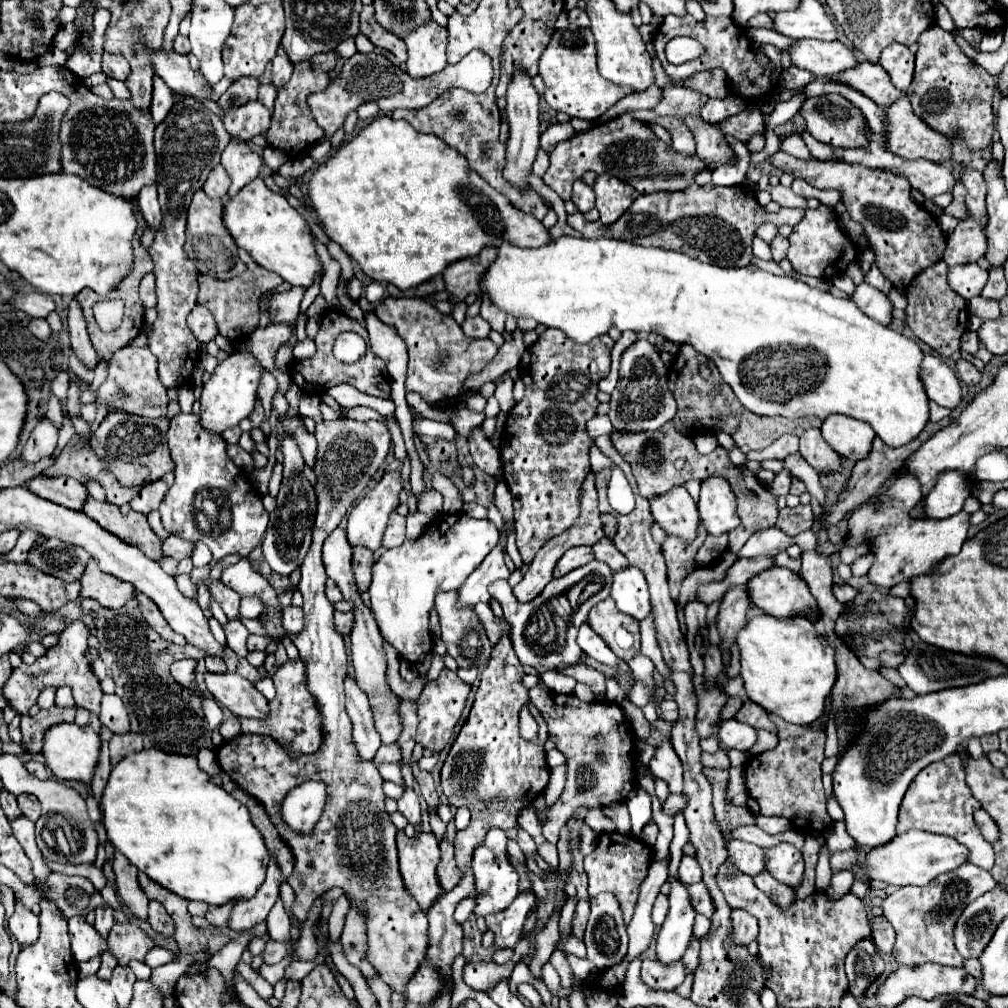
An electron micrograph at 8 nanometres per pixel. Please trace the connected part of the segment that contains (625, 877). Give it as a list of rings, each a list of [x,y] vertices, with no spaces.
[[[617,832],[601,834],[595,850],[589,856],[585,856],[585,872],[589,876],[589,898],[595,898],[595,894],[599,892],[615,894],[623,910],[623,922],[629,922],[633,916],[633,908],[637,904],[639,884],[645,878],[645,872],[637,868],[647,868],[647,862],[649,862],[649,850],[641,840]]]

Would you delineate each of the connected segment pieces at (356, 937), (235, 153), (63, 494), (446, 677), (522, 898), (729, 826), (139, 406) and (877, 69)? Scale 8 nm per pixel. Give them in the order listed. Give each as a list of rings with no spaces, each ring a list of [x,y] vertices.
[[[351,908],[345,920],[345,928],[341,934],[341,946],[345,958],[361,970],[367,982],[377,978],[377,970],[365,960],[365,928],[363,928],[363,910]]]
[[[231,138],[227,148],[221,154],[221,166],[227,170],[231,178],[229,186],[229,198],[235,196],[245,184],[255,180],[259,176],[263,160],[253,154],[247,146],[247,142],[239,142],[239,138]]]
[[[41,474],[39,478],[31,478],[25,488],[45,500],[51,500],[71,510],[81,510],[87,498],[85,486],[73,478],[43,478]]]
[[[443,668],[439,678],[429,680],[417,700],[417,716],[419,716],[419,728],[417,728],[417,742],[433,752],[439,752],[451,738],[455,724],[461,718],[461,712],[465,708],[467,696],[469,696],[471,686],[461,682],[455,672],[449,668]]]
[[[525,890],[511,902],[507,910],[485,916],[485,924],[491,932],[495,932],[495,944],[499,948],[513,948],[519,942],[527,914],[535,908],[535,904],[537,904],[535,892]]]
[[[703,768],[707,780],[713,786],[713,810],[717,826],[723,834],[723,838],[731,840],[731,830],[739,826],[753,826],[755,814],[747,806],[735,806],[727,800],[727,782],[729,772],[727,770],[715,770],[715,768]]]
[[[123,348],[117,350],[109,364],[107,382],[97,390],[97,404],[103,406],[117,406],[115,410],[125,410],[131,414],[147,416],[147,418],[161,418],[167,414],[167,388],[159,382],[157,376],[157,358],[151,354],[149,348]]]
[[[859,62],[855,70],[843,70],[843,74],[835,76],[835,80],[865,94],[877,106],[889,106],[903,96],[903,92],[891,84],[889,74],[879,64],[871,62]]]

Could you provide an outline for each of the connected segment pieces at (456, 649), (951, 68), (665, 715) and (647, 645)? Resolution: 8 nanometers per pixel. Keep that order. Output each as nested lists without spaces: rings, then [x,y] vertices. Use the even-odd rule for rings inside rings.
[[[457,590],[441,592],[435,600],[435,608],[437,608],[439,620],[441,620],[441,640],[447,646],[447,654],[455,658],[459,668],[465,668],[465,670],[469,670],[471,666],[483,668],[485,662],[489,660],[489,654],[491,654],[491,642],[485,636],[485,630],[483,630],[481,622],[477,620],[473,606],[471,608],[457,608],[455,602],[457,602]]]
[[[937,24],[931,26],[931,30],[925,30],[917,44],[915,76],[907,90],[913,112],[921,116],[927,126],[935,128],[935,132],[953,140],[963,140],[971,150],[987,148],[993,142],[995,132],[995,116],[991,110],[995,78],[979,64],[973,64],[953,42],[953,36]]]
[[[657,699],[655,707],[665,722],[675,722],[678,718],[678,706],[674,700]]]
[[[651,610],[651,614],[647,618],[641,620],[641,654],[645,654],[647,658],[653,660],[655,668],[659,670],[659,674],[665,680],[665,686],[671,688],[673,686],[673,682],[671,682],[671,670],[663,662],[663,656],[661,656],[661,650],[659,650],[659,644],[657,644],[657,630],[655,630],[653,610]]]

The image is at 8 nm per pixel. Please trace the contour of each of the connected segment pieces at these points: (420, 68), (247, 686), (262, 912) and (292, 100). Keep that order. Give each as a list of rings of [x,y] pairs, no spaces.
[[[429,18],[423,26],[417,26],[405,36],[405,44],[409,50],[407,72],[415,78],[431,76],[441,72],[447,66],[445,46],[447,46],[447,28],[439,26],[433,18]]]
[[[203,674],[205,686],[213,694],[215,702],[231,710],[235,716],[265,718],[269,706],[263,694],[239,674]]]
[[[271,854],[263,886],[257,890],[257,894],[253,898],[249,898],[249,900],[243,898],[243,900],[235,902],[233,914],[229,918],[229,928],[231,930],[249,930],[251,926],[263,922],[279,898],[281,882],[283,882],[283,874],[281,874],[279,862]]]
[[[327,52],[327,54],[317,54],[305,62],[295,64],[295,72],[291,76],[291,80],[279,90],[277,100],[275,100],[275,112],[273,112],[273,120],[271,126],[267,130],[267,142],[273,148],[283,150],[287,156],[295,158],[305,154],[305,150],[309,150],[317,140],[323,138],[323,130],[319,128],[319,124],[315,122],[315,118],[311,118],[311,110],[307,106],[307,96],[313,92],[321,92],[325,90],[329,76],[327,72],[335,66],[335,52]]]

